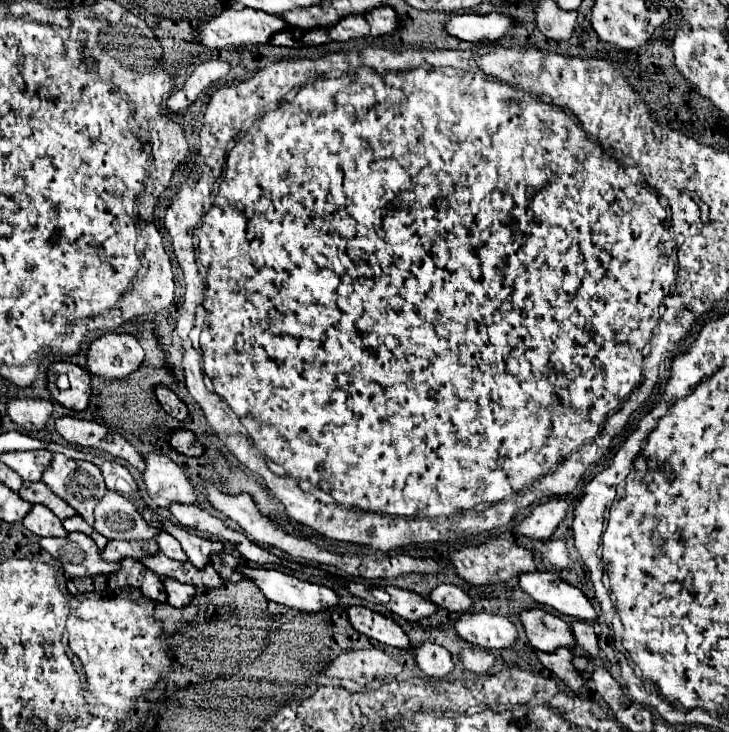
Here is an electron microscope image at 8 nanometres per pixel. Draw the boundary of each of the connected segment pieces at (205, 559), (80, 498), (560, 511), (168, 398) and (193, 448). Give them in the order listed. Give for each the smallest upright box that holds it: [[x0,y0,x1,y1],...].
[[158,520,224,568],[42,454,108,526],[514,498,568,540],[156,386,190,422],[170,428,204,456]]

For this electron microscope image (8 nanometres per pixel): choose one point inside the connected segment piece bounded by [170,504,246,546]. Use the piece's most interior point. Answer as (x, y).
(190, 516)

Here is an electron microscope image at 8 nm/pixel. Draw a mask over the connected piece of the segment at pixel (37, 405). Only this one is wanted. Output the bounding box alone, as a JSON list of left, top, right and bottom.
[8,398,54,432]

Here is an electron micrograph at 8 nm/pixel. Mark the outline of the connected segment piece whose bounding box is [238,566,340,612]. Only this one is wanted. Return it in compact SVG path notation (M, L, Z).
M240 566L238 572L248 576L264 592L268 600L300 612L322 612L338 606L338 594L332 588L298 580L280 570Z

